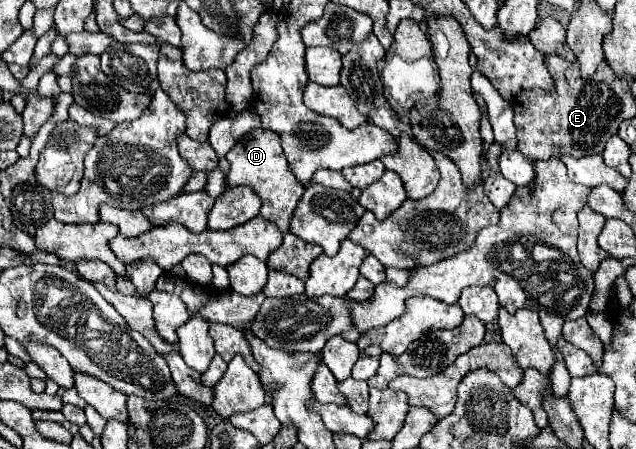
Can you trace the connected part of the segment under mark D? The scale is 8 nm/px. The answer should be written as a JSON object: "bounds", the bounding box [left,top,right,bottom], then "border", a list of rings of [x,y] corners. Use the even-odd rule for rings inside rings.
{"bounds":[226,129,304,233],"border":[[[254,129],[236,141],[236,145],[228,151],[226,159],[230,163],[230,171],[226,175],[226,185],[252,187],[258,193],[258,197],[262,199],[260,215],[274,221],[280,227],[280,231],[288,233],[288,225],[290,225],[292,213],[304,193],[304,185],[292,175],[288,161],[284,159],[284,153],[280,147],[280,137],[266,129]]]}

